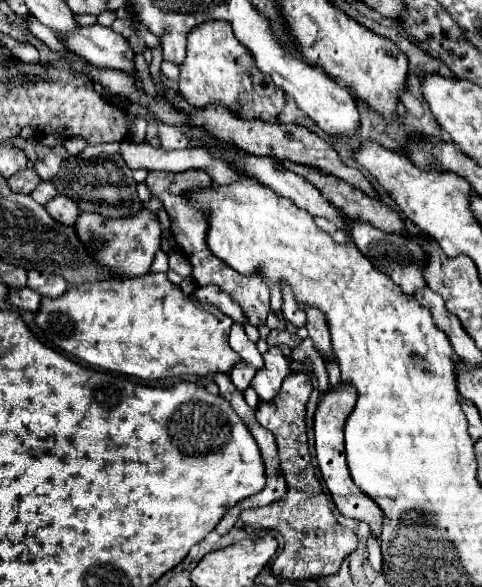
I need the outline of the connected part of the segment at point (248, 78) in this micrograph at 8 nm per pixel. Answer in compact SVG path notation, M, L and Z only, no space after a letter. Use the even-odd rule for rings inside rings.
M208 20L206 24L194 26L188 34L186 60L180 66L180 94L192 106L206 106L222 102L244 120L276 122L276 116L284 108L284 92L276 88L270 76L258 72L254 56L238 44L230 24L224 20Z

